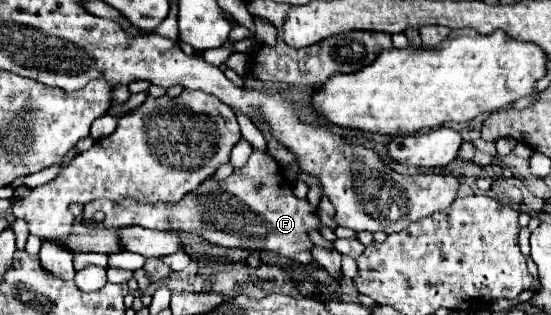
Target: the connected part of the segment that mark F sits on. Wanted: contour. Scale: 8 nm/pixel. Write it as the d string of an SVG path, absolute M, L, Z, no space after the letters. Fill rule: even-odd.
M253 151L247 165L243 169L235 169L225 181L215 183L209 179L209 195L189 193L175 205L165 203L151 203L139 205L131 199L125 201L109 201L97 199L83 207L83 219L91 227L105 227L105 229L119 229L127 225L141 225L147 229L157 231L185 231L195 233L209 243L221 247L243 247L251 251L273 251L291 261L309 265L315 263L311 249L313 243L309 239L311 231L321 229L319 215L309 205L307 199L297 199L287 185L277 183L277 175L281 173L281 165L267 153ZM103 211L105 219L95 221L93 213Z

